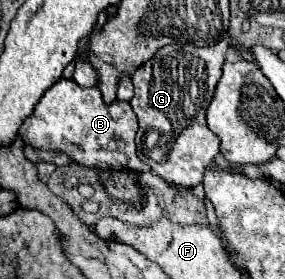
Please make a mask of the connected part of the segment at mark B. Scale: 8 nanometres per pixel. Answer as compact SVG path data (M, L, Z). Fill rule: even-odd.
M60 78L54 86L50 86L40 102L36 104L34 112L24 120L20 128L20 138L24 144L30 144L38 150L58 150L70 156L72 162L96 170L114 170L114 168L136 168L136 172L150 172L150 168L136 156L134 136L138 130L136 114L132 112L130 102L114 100L112 104L104 104L102 94L98 88L80 88L74 80Z

